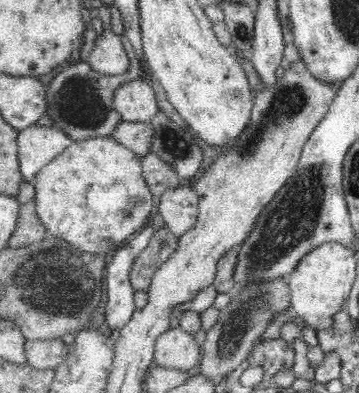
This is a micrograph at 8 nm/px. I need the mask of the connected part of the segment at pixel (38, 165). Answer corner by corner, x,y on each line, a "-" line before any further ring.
55,125
32,126
19,132
18,162
23,179
34,182
37,174
71,143
72,138

